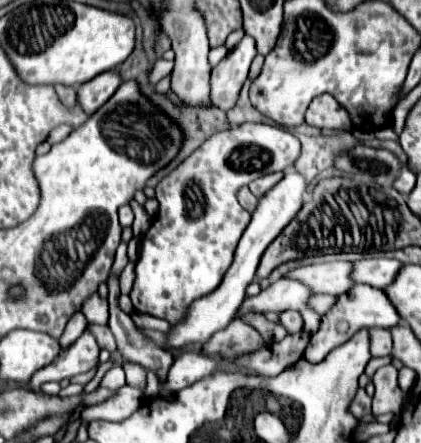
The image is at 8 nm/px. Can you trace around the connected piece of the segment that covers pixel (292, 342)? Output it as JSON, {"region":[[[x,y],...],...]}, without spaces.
{"region":[[[305,332],[291,334],[281,342],[265,344],[257,352],[237,358],[237,366],[251,368],[263,376],[277,376],[281,370],[285,370],[289,364],[297,362],[303,356],[307,344],[309,336],[305,336]]]}

